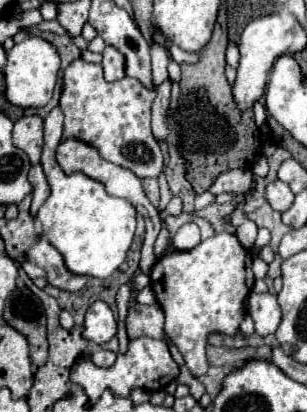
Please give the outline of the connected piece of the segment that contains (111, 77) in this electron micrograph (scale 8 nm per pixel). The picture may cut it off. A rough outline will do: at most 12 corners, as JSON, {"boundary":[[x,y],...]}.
{"boundary":[[106,46],[102,52],[104,80],[124,78],[124,56]]}

